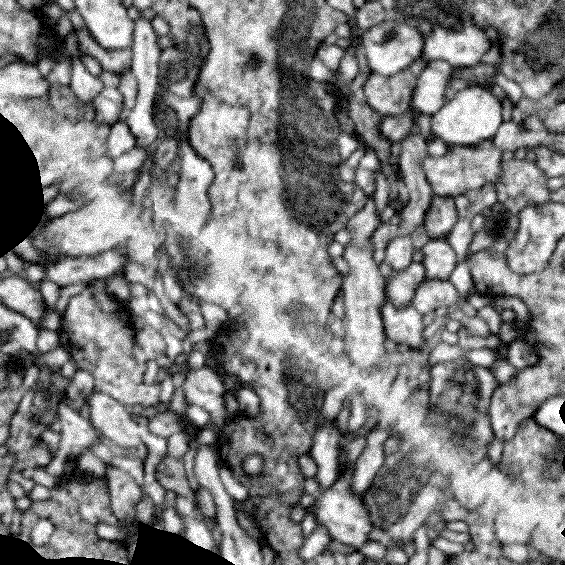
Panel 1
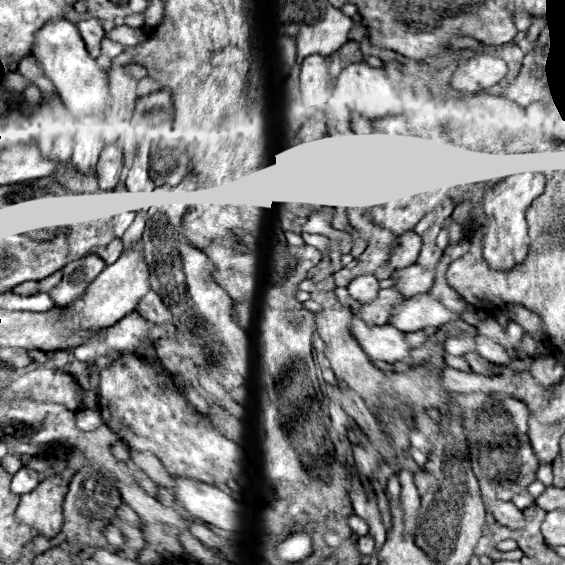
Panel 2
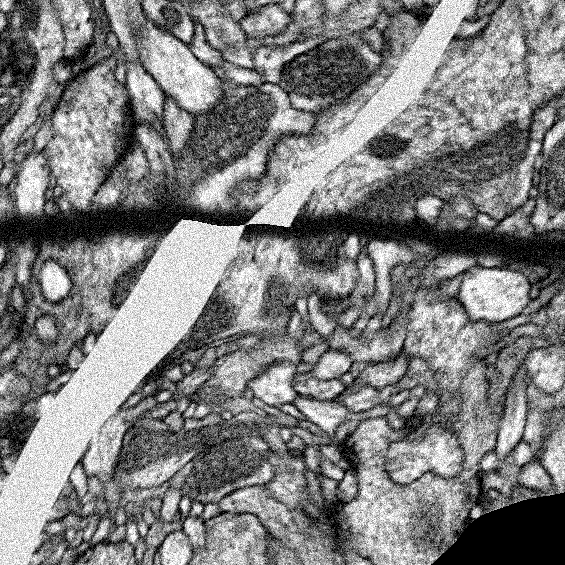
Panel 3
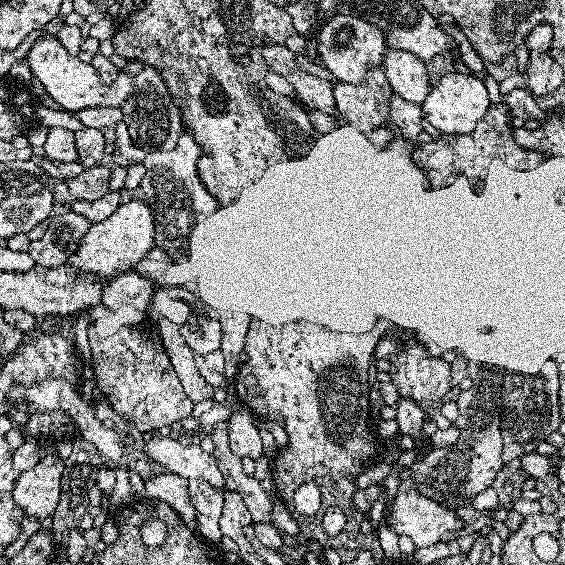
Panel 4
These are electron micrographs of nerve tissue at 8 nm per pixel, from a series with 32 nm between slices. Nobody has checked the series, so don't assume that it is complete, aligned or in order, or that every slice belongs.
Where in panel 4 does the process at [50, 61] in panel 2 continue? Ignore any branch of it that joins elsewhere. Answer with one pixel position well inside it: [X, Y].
[75, 86]

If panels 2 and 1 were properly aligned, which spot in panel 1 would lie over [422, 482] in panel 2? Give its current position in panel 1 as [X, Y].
[392, 446]

